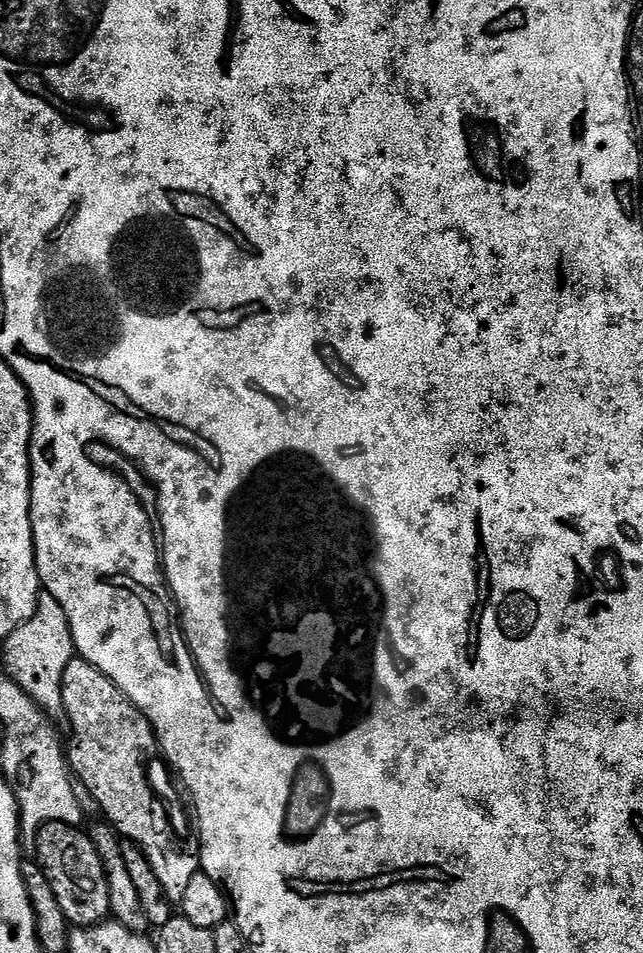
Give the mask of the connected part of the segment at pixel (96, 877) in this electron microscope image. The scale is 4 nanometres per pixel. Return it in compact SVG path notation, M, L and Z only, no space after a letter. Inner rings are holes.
M50 822L40 827L34 837L36 843L35 863L46 874L52 884L54 898L62 906L62 914L69 925L78 928L93 928L96 924L105 923L110 916L110 890L98 850L92 845L87 831L62 822Z

